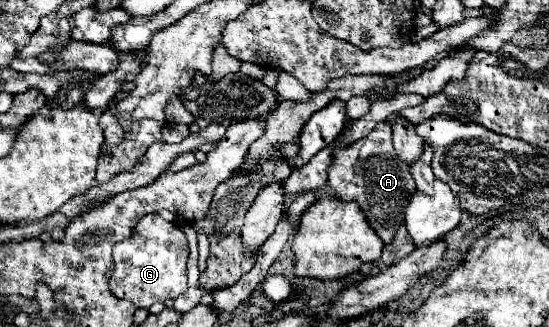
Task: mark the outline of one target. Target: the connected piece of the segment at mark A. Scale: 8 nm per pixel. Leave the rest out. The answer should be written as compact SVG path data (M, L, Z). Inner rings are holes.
M378 125L368 137L358 139L358 143L338 151L328 171L328 183L340 201L358 203L366 215L366 221L384 241L384 245L394 241L398 227L404 223L404 211L410 203L410 197L416 193L416 183L410 175L410 169L400 163L394 153L392 129L388 125Z

